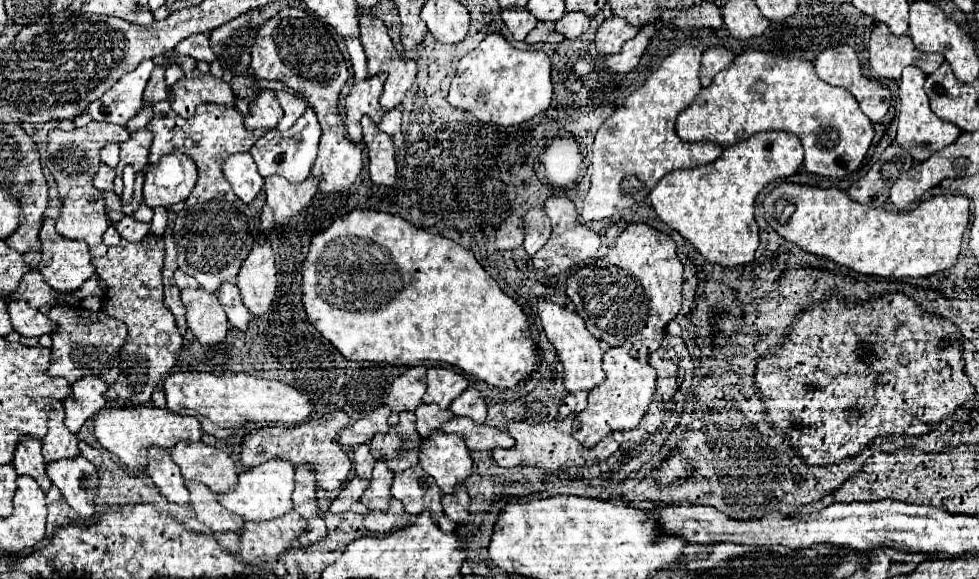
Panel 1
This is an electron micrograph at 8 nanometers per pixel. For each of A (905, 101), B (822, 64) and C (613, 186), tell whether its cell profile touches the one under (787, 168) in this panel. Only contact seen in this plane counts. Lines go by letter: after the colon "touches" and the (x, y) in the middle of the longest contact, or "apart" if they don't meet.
A: apart
B: apart
C: touches (685, 169)

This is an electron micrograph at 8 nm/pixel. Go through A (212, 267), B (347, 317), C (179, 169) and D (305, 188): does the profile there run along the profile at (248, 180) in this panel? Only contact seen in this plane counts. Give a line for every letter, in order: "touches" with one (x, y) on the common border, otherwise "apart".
A: touches (228, 180)
B: apart
C: apart
D: touches (263, 185)

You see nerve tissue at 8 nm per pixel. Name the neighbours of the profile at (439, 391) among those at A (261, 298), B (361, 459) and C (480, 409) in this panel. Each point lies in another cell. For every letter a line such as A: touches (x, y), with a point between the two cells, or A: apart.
A: apart
B: apart
C: touches (456, 397)

